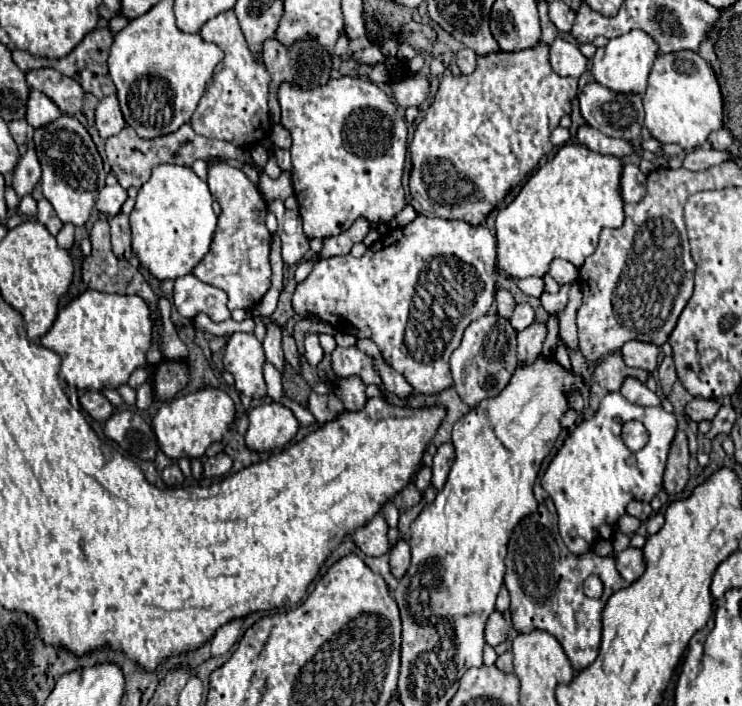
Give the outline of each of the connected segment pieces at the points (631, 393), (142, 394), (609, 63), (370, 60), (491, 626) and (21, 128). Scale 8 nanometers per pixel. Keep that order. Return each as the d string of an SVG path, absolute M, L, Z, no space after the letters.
M627 378L621 386L621 394L633 402L633 404L639 404L639 406L659 406L661 400L655 392L651 392L645 384L637 382L635 378Z
M145 382L143 386L137 388L137 402L135 402L135 406L139 410L145 410L145 408L151 406L151 402L153 402L153 398L151 398L151 382Z
M631 30L627 34L621 34L617 38L609 40L609 44L605 48L597 48L597 52L591 60L591 74L597 84L601 84L613 92L643 96L655 58L657 58L657 48L655 48L655 42L651 40L651 36L647 36L645 32L639 32L639 30Z
M370 45L369 47L357 51L353 54L353 59L362 64L376 65L378 63L385 63L386 58L381 53L378 46Z
M493 612L487 620L487 626L485 626L485 642L489 646L497 646L497 644L505 642L507 640L507 630L509 630L509 624L501 616L501 612Z
M13 120L9 124L9 130L11 130L11 136L17 144L27 144L33 140L33 128L25 120Z

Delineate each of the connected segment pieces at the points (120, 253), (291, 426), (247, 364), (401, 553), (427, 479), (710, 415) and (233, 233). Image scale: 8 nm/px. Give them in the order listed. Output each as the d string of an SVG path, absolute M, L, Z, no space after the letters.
M117 214L115 218L109 220L111 224L111 246L113 254L119 260L129 260L131 258L131 230L129 230L129 216L127 214Z
M277 402L257 406L249 412L245 446L253 452L273 452L287 446L299 430L293 412Z
M235 332L227 344L223 366L235 378L235 388L251 400L263 400L267 386L263 380L263 346L255 334Z
M399 540L397 546L391 550L391 558L389 558L389 566L391 566L391 574L401 580L405 576L405 572L409 570L411 564L411 554L409 554L409 544L405 540Z
M423 464L423 468L419 468L419 472L417 472L417 476L415 476L415 484L417 484L417 488L419 488L421 492L431 484L431 468L429 468L429 466Z
M693 398L689 404L687 404L687 408L685 408L685 412L687 412L687 416L693 420L693 422L701 422L701 420L713 420L715 418L715 414L717 414L717 410L719 410L719 400L715 400L715 398Z
M217 160L209 166L207 176L209 190L221 206L219 226L213 236L211 248L205 258L193 268L193 276L205 284L221 288L229 296L229 310L243 308L249 310L257 306L259 300L271 286L271 266L269 266L269 244L271 234L265 226L267 204L259 194L257 186L243 174L243 170L229 166L225 160Z

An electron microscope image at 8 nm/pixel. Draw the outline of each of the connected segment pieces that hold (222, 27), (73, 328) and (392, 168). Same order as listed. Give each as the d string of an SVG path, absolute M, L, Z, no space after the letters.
M229 10L225 14L211 18L209 22L205 22L199 34L205 42L217 44L225 52L225 58L215 68L215 74L211 80L213 88L209 86L205 96L199 100L199 106L197 106L199 116L195 116L191 122L193 130L201 136L215 136L215 130L219 130L219 134L223 132L225 140L233 142L235 146L241 146L241 144L251 146L261 142L263 136L269 136L269 130L271 130L269 108L267 108L269 76L263 64L251 58L245 36L239 28L239 22L235 20L235 12Z
M87 290L69 306L59 310L53 326L41 344L57 352L67 364L61 364L61 378L75 388L119 388L139 366L147 366L145 352L151 342L149 308L139 296L119 296Z
M351 76L329 80L327 84L315 86L309 90L305 90L293 82L283 82L279 88L279 104L281 104L281 126L287 128L291 132L291 138L293 138L293 144L291 144L291 160L293 160L291 180L293 180L295 198L299 202L299 214L303 220L303 230L305 230L305 236L309 240L313 240L313 238L323 240L329 236L339 236L341 232L347 232L357 218L365 218L371 224L371 228L379 228L381 224L391 222L405 208L405 192L403 192L401 176L403 176L403 162L405 162L405 152L407 152L407 124L399 116L391 98L381 88L377 88L373 82L369 82L365 78L351 78Z

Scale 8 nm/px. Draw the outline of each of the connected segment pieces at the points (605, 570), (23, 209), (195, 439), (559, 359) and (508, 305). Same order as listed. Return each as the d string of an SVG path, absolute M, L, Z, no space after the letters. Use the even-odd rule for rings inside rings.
M547 498L533 516L523 518L509 540L509 554L505 558L505 586L511 594L513 626L521 634L545 630L559 640L569 662L577 672L595 662L601 644L601 614L607 598L629 584L621 578L615 556L597 556L593 552L573 554L563 544L557 530L557 512ZM587 576L599 576L603 582L601 598L587 598L583 582Z
M27 194L27 196L23 196L21 198L21 202L19 202L19 212L21 214L25 214L27 218L33 218L35 216L35 212L37 212L37 202Z
M207 388L165 402L153 416L153 432L157 436L161 452L167 458L171 460L199 458L213 442L219 442L223 438L233 420L235 420L233 400L223 390Z
M559 340L557 342L557 352L555 352L555 362L559 366L563 366L565 370L571 370L571 360L569 360L569 350L565 348L565 344Z
M497 290L495 302L497 302L497 314L509 320L511 314L513 314L513 308L515 308L515 300L513 300L513 296L511 296L507 290Z

